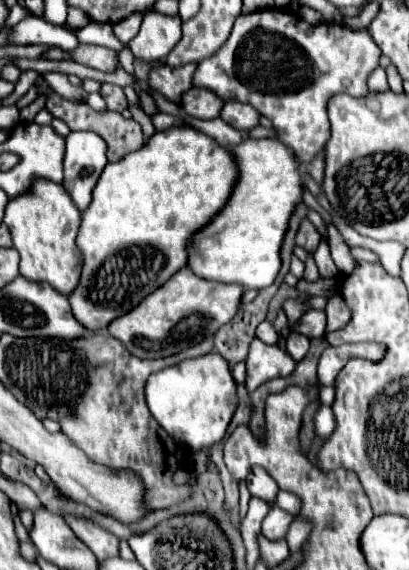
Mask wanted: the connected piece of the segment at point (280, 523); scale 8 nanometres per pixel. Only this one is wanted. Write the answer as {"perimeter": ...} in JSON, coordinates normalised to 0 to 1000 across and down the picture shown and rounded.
{"perimeter":[[[665,884],[655,905],[641,916],[641,937],[655,947],[685,947],[685,944],[699,940],[714,912],[719,912],[719,905],[709,898],[699,898],[699,895],[689,895],[689,891]]]}

